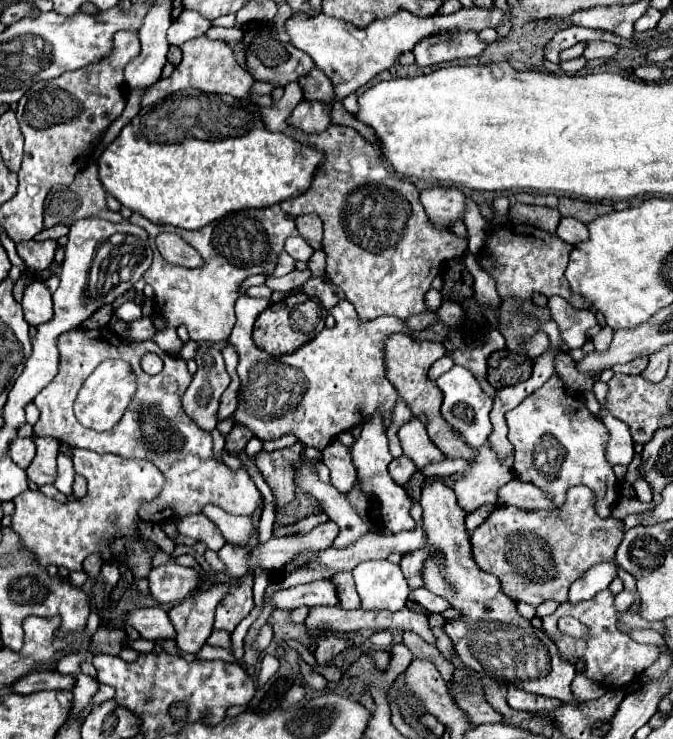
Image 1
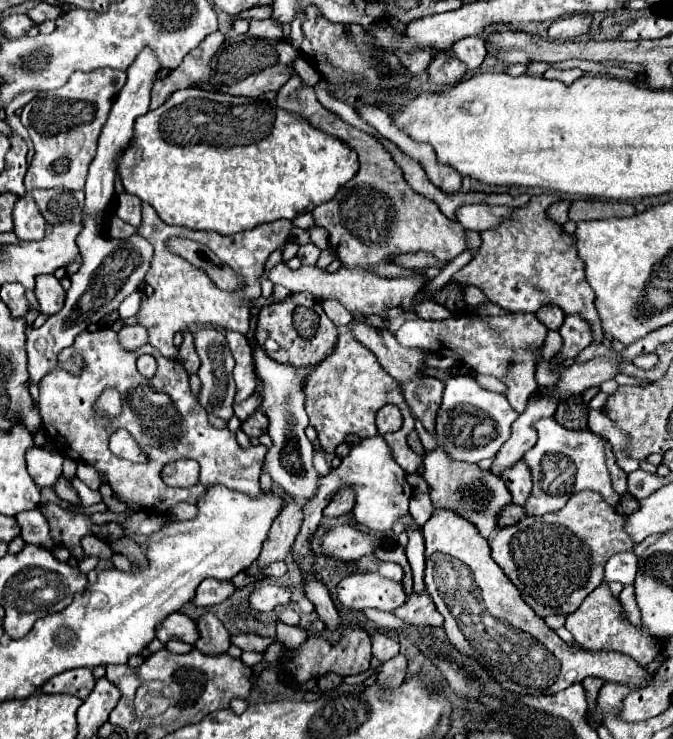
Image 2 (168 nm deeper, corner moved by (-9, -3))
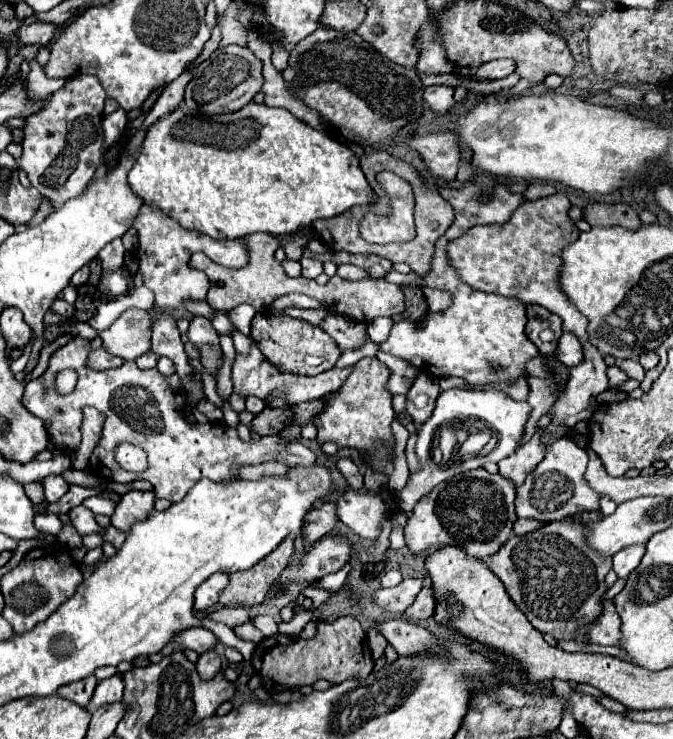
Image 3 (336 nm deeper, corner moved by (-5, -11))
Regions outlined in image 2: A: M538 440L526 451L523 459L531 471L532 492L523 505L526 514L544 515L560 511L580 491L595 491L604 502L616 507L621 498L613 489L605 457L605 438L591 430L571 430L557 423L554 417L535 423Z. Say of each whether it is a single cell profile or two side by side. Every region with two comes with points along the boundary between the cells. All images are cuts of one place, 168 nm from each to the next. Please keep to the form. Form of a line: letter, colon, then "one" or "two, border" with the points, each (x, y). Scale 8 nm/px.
A: one

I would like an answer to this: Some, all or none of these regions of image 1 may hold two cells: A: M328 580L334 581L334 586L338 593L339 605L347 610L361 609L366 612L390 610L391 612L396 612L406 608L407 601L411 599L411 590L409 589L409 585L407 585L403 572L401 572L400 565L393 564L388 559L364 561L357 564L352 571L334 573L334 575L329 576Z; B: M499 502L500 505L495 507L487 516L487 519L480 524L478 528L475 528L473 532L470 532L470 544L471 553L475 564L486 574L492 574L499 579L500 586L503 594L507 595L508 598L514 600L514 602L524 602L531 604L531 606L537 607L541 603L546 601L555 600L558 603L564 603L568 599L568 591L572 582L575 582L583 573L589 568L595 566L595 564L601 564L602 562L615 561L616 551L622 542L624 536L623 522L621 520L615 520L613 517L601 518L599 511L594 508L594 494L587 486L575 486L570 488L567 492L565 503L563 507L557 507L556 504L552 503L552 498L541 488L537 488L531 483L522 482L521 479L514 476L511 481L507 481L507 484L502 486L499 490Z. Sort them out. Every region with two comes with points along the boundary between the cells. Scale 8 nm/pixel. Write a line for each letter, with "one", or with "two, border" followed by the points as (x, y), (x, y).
A: two, border (352, 571), (355, 590), (360, 608)
B: two, border (500, 505), (510, 504), (525, 510), (547, 510), (549, 512), (556, 510), (558, 507)

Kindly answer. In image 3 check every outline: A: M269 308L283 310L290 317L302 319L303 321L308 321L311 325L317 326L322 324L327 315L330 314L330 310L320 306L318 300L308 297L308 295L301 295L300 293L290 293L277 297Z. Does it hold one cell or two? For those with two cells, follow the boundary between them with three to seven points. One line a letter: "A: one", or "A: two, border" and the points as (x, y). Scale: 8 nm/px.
A: two, border (320, 307), (288, 307), (283, 310)

